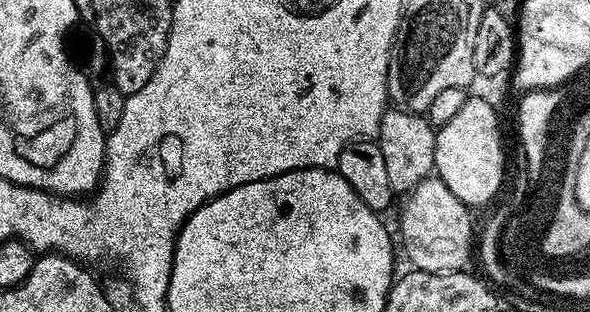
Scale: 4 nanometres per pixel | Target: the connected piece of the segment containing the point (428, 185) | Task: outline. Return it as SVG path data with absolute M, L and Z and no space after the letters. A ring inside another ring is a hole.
M437 175L427 178L416 189L406 194L403 214L399 217L399 233L403 236L403 249L414 268L430 273L458 273L468 268L467 260L473 257L473 246L477 241L476 226L471 226L472 210Z

